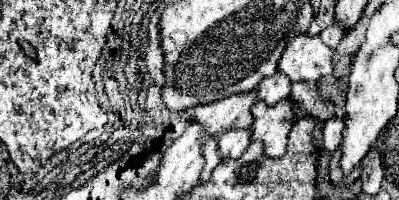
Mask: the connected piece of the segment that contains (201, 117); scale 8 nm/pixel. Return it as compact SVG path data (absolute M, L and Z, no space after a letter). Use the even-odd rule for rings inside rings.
M257 90L247 92L247 96L229 96L227 100L197 106L188 115L205 128L209 137L219 137L231 128L251 128L251 104L255 98Z

